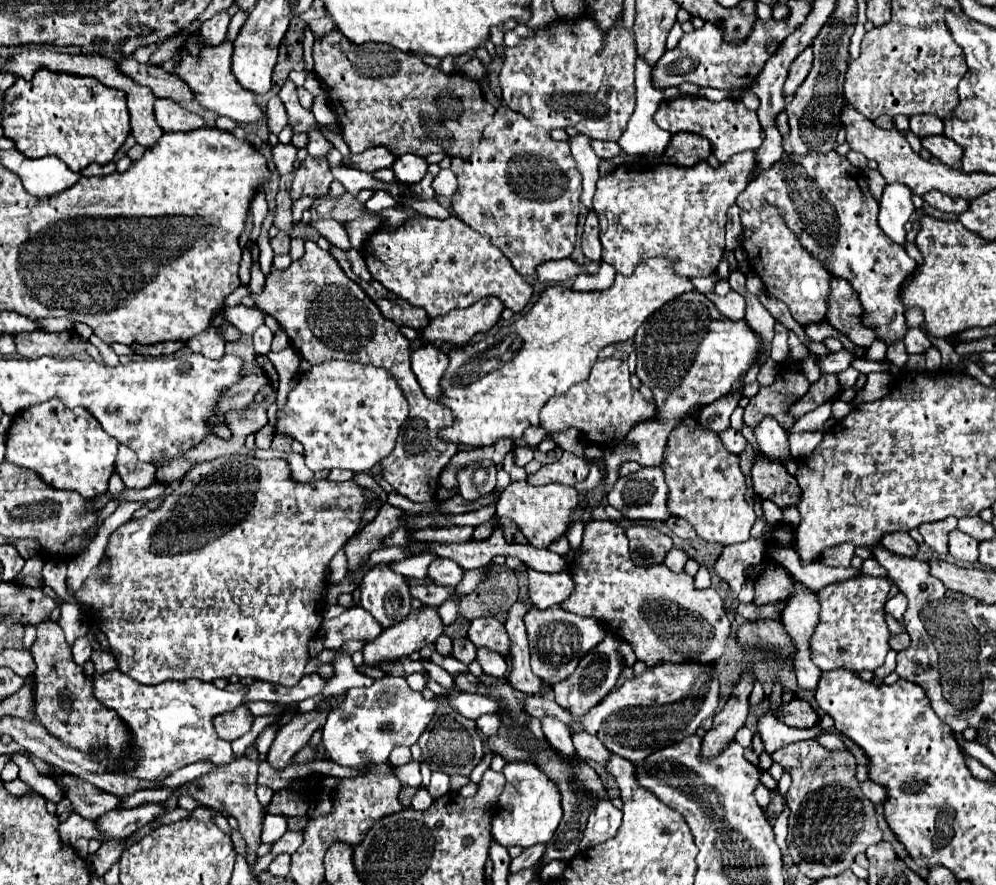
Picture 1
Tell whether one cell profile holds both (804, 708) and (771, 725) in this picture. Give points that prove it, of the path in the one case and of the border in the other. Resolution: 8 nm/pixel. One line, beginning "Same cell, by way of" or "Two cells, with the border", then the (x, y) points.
Two cells, with the border (782, 704), (781, 707), (778, 707), (777, 716), (781, 722), (793, 728), (814, 728), (819, 725), (820, 719)

